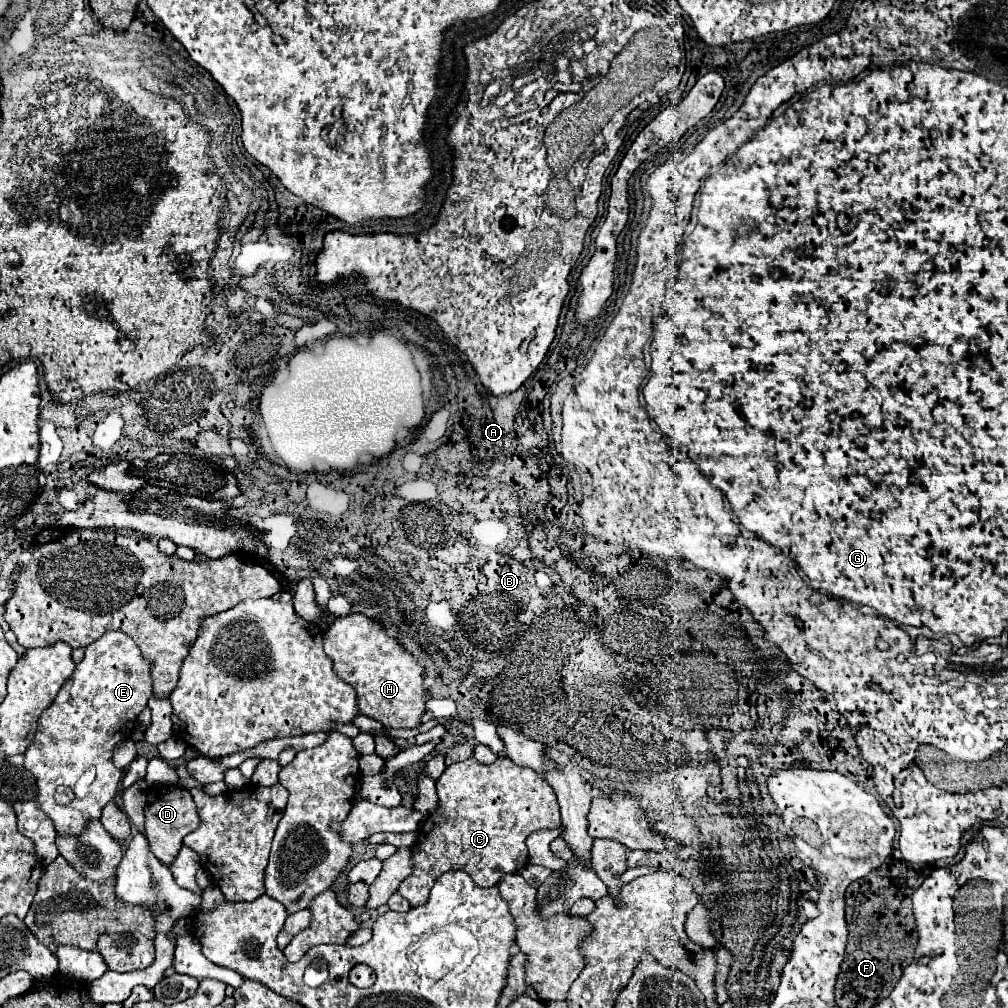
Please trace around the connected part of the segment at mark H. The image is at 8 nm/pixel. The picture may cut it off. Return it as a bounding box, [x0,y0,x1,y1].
[324,613,428,729]

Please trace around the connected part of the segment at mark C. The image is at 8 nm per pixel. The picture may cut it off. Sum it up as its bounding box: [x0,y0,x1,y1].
[398,757,560,907]

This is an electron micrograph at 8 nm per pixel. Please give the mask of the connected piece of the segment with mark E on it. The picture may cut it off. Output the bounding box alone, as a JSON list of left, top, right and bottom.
[24,631,152,835]

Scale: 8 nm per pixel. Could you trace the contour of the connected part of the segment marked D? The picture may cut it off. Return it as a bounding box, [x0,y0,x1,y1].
[144,785,200,865]

